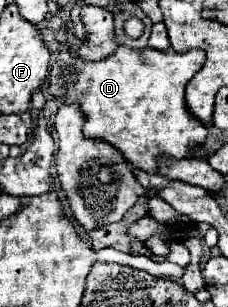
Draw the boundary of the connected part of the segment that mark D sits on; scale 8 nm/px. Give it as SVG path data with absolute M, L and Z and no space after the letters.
M66 45L59 48L58 53L52 57L50 65L50 93L56 97L58 103L62 101L78 101L82 105L82 111L86 113L86 123L84 123L84 135L86 137L96 137L112 143L122 151L126 161L130 161L134 167L146 171L146 173L158 173L158 159L184 159L190 155L190 149L194 145L202 145L208 137L208 127L190 113L186 107L184 99L184 89L190 77L194 77L202 65L204 65L204 51L202 49L192 49L188 53L176 53L176 51L166 51L160 53L156 49L128 49L120 47L114 57L104 59L104 61L84 61L84 59L74 59L70 57Z

